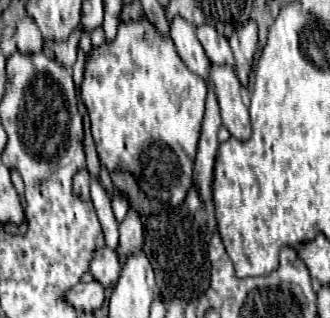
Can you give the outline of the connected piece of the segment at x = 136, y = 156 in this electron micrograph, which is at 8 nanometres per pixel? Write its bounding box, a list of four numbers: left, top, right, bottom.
[80,18,206,206]

